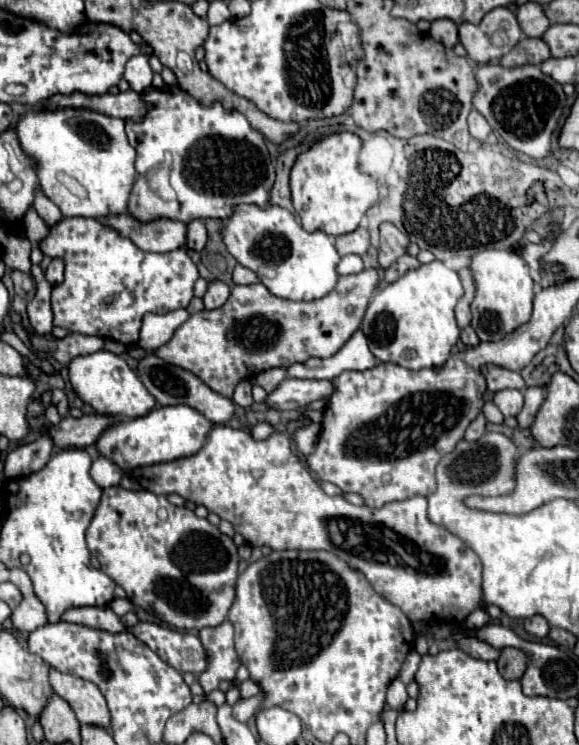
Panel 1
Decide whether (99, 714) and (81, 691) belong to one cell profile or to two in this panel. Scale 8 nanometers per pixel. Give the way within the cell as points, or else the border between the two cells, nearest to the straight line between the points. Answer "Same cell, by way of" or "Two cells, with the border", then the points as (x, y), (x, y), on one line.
Same cell, by way of (93, 702)

